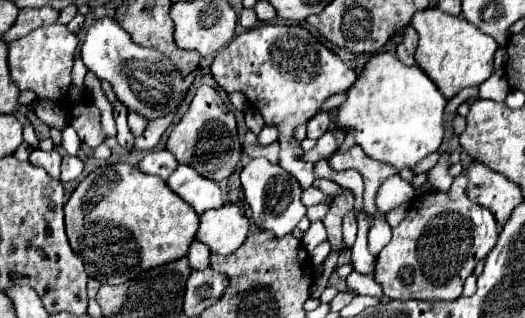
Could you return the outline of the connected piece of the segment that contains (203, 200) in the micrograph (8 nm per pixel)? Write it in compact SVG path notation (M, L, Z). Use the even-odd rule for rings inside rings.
M180 164L180 168L168 178L168 186L182 200L186 200L198 216L210 208L220 208L224 204L220 186L214 180L204 180L204 176L186 164Z

